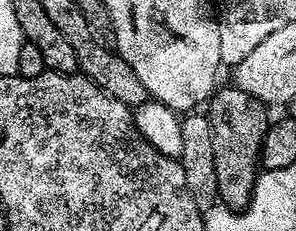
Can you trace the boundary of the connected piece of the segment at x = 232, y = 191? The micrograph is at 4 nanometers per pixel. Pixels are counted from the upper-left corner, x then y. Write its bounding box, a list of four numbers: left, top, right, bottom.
[206,84,270,212]

